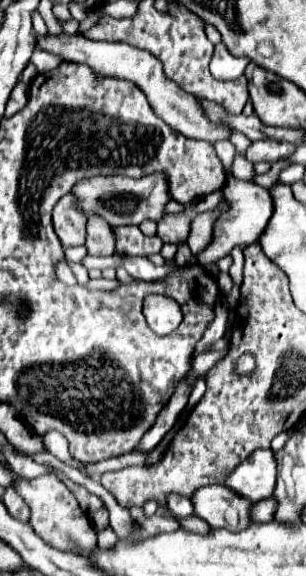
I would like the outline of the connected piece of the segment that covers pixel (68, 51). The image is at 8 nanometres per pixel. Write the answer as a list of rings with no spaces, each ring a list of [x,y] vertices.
[[[68,34],[36,36],[36,40],[38,40],[38,46],[42,46],[46,52],[58,54],[66,62],[80,62],[80,64],[90,66],[94,72],[98,72],[102,76],[122,78],[122,80],[128,80],[128,82],[136,84],[146,94],[146,98],[148,98],[152,110],[156,112],[156,116],[162,118],[170,128],[174,128],[176,132],[180,132],[188,138],[216,142],[216,140],[226,140],[230,136],[230,128],[226,124],[210,122],[202,114],[204,110],[196,102],[196,98],[188,92],[184,92],[172,80],[168,80],[164,70],[162,70],[162,62],[158,62],[158,58],[154,58],[146,50],[138,50],[138,48],[126,44],[126,42],[94,42],[94,40],[88,40],[84,36],[68,36]]]

